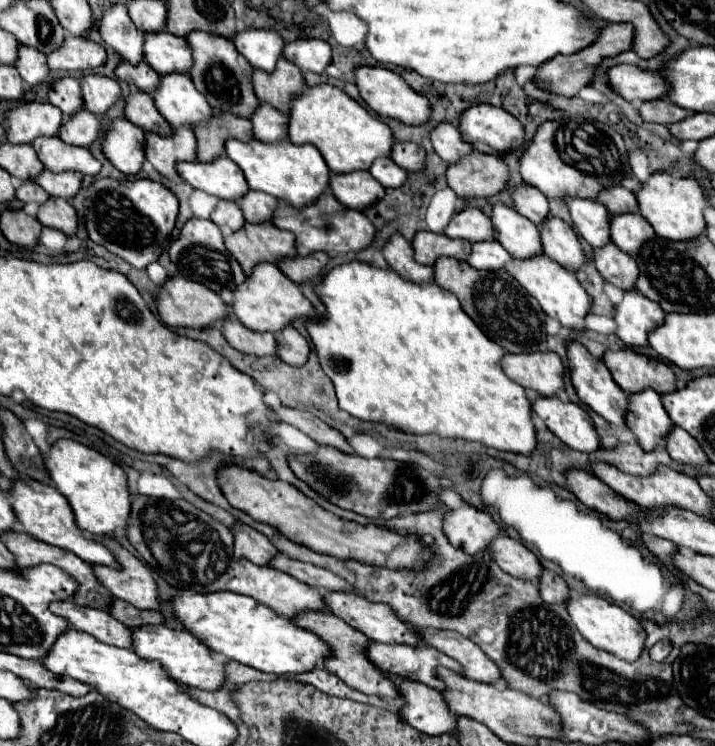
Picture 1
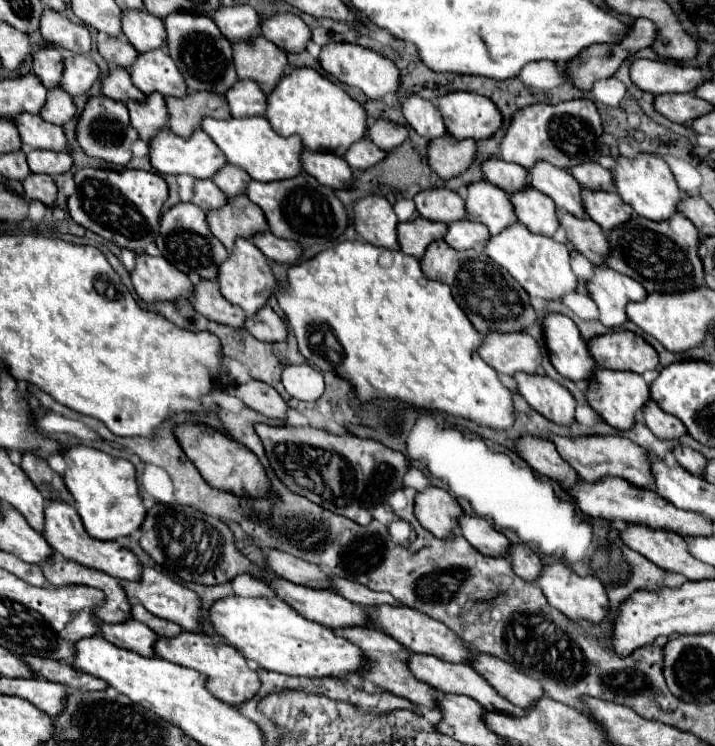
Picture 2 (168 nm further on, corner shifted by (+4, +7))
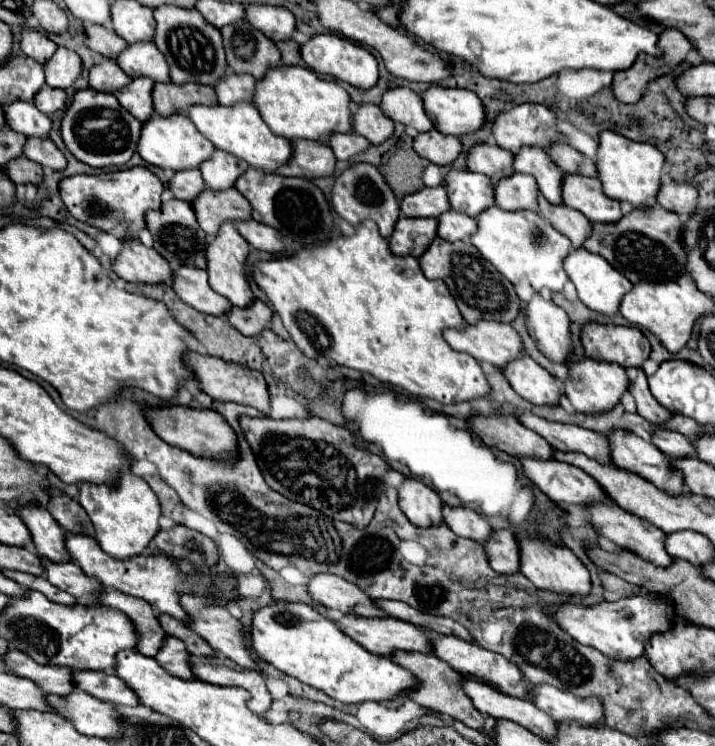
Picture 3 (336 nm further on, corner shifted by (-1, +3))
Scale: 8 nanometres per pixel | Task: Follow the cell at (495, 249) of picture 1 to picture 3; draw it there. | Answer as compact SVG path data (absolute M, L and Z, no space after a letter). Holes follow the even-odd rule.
M448 211L438 217L438 237L446 241L466 241L476 233L478 223L458 211Z

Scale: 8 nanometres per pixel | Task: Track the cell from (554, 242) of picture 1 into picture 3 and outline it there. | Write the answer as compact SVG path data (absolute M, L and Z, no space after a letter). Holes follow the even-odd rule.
M514 173L496 183L496 205L506 211L538 211L538 183L532 175Z

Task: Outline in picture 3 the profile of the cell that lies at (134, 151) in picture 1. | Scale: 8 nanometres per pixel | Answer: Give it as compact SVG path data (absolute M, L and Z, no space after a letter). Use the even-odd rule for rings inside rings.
M84 89L74 95L72 105L66 109L62 119L62 139L72 155L92 167L112 167L124 165L134 155L140 141L142 123L132 117L118 99L110 93L100 93L94 89Z

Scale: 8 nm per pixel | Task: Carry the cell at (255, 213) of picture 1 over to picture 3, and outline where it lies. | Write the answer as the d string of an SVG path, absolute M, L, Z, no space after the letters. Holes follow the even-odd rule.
M214 151L212 159L200 165L206 187L214 191L226 191L234 187L236 179L246 169L248 169L248 163L244 163L242 159L232 159L232 155L224 155L224 151Z

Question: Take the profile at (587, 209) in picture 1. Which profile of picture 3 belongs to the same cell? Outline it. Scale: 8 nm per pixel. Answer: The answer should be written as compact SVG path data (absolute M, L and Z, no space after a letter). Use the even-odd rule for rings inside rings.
M524 147L520 155L514 159L514 169L518 173L530 173L542 191L542 195L552 205L562 205L562 179L564 173L556 163L548 157L548 153L540 147Z

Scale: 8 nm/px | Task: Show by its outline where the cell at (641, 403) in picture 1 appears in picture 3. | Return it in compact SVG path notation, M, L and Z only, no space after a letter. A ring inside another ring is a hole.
M584 359L582 363L568 363L570 367L570 379L564 383L564 395L570 399L574 409L584 415L596 415L596 413L608 413L614 409L622 395L630 389L630 377L626 375L626 369L616 363L600 363L592 359Z

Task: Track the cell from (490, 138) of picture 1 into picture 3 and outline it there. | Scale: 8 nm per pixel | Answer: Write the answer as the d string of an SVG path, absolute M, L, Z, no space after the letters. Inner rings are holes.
M430 87L422 95L424 109L434 127L444 135L470 135L484 127L486 109L476 93L468 89Z

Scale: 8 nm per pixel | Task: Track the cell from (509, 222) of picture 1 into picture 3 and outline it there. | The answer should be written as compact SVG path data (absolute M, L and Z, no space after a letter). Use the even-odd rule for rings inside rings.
M450 171L444 187L448 189L448 197L452 209L458 213L478 217L482 211L496 205L494 199L494 183L482 175L472 171Z

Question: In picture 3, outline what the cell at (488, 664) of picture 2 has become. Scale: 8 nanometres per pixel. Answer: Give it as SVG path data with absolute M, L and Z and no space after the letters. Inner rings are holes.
M548 683L532 685L530 701L548 713L554 721L560 719L580 719L580 723L600 723L602 705L598 699L576 699Z

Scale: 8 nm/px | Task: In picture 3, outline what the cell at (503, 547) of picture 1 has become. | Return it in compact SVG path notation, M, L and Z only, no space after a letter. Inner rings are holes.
M444 505L444 523L458 535L478 543L486 543L492 535L490 523L470 507Z

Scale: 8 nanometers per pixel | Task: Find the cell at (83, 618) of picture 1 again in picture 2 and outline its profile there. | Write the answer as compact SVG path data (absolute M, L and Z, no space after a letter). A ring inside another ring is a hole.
M129 619L119 625L103 623L101 635L107 641L115 643L117 647L135 651L143 657L157 657L155 655L155 639L159 639L159 635L155 635L155 631L151 631L145 623L139 623L135 619Z

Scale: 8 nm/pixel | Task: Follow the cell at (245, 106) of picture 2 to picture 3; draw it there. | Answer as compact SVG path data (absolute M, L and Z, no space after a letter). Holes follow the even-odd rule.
M228 75L224 83L218 83L216 87L218 101L224 107L232 107L236 103L254 103L254 89L256 89L256 79L252 75Z

